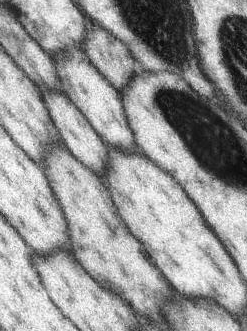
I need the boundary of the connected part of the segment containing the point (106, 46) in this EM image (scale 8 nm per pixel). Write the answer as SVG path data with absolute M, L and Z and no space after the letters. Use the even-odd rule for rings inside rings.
M87 19L87 25L83 51L115 89L124 90L135 74L135 60L128 47L97 22Z

